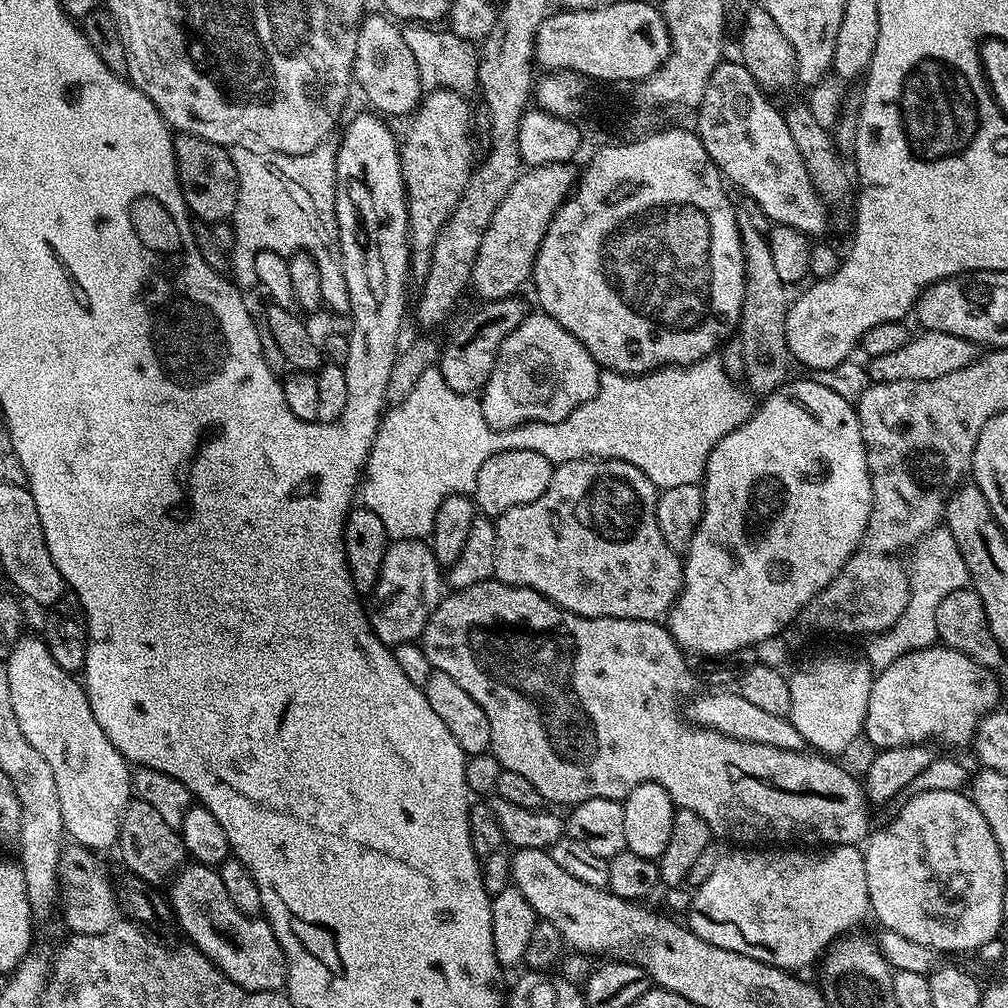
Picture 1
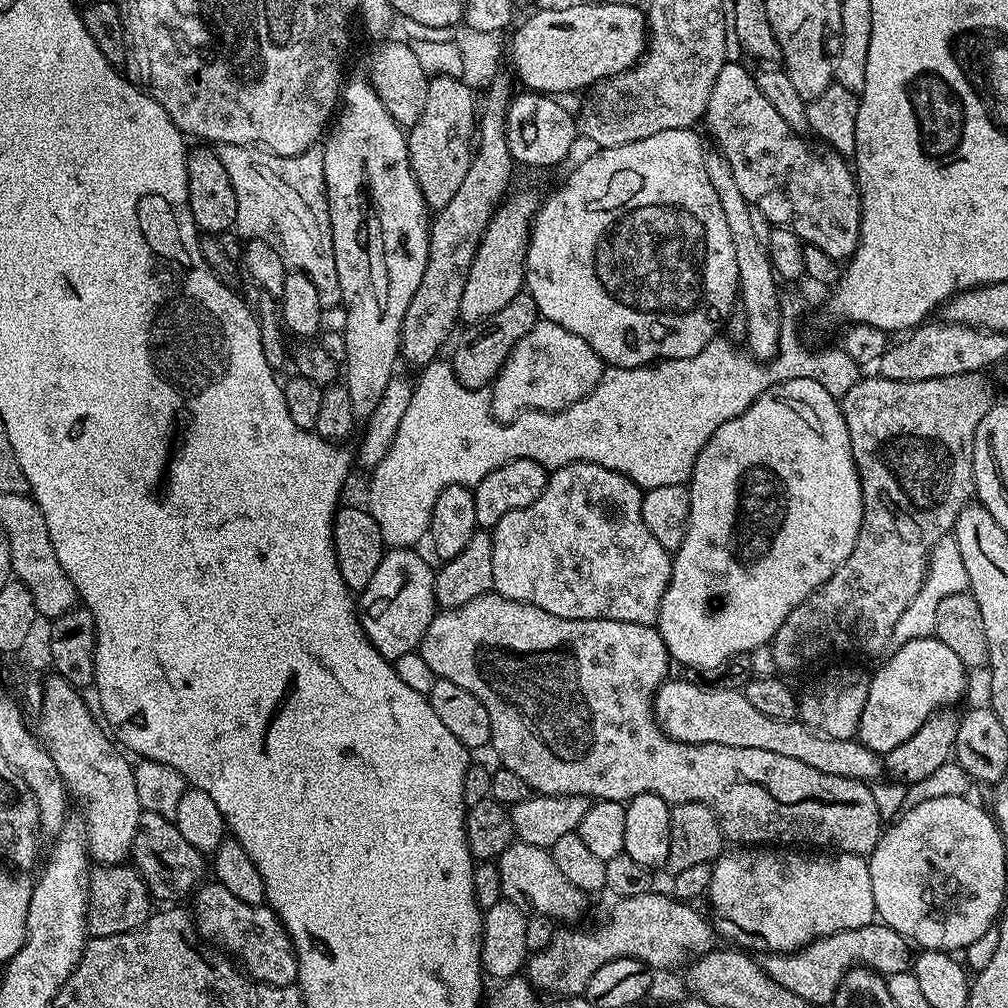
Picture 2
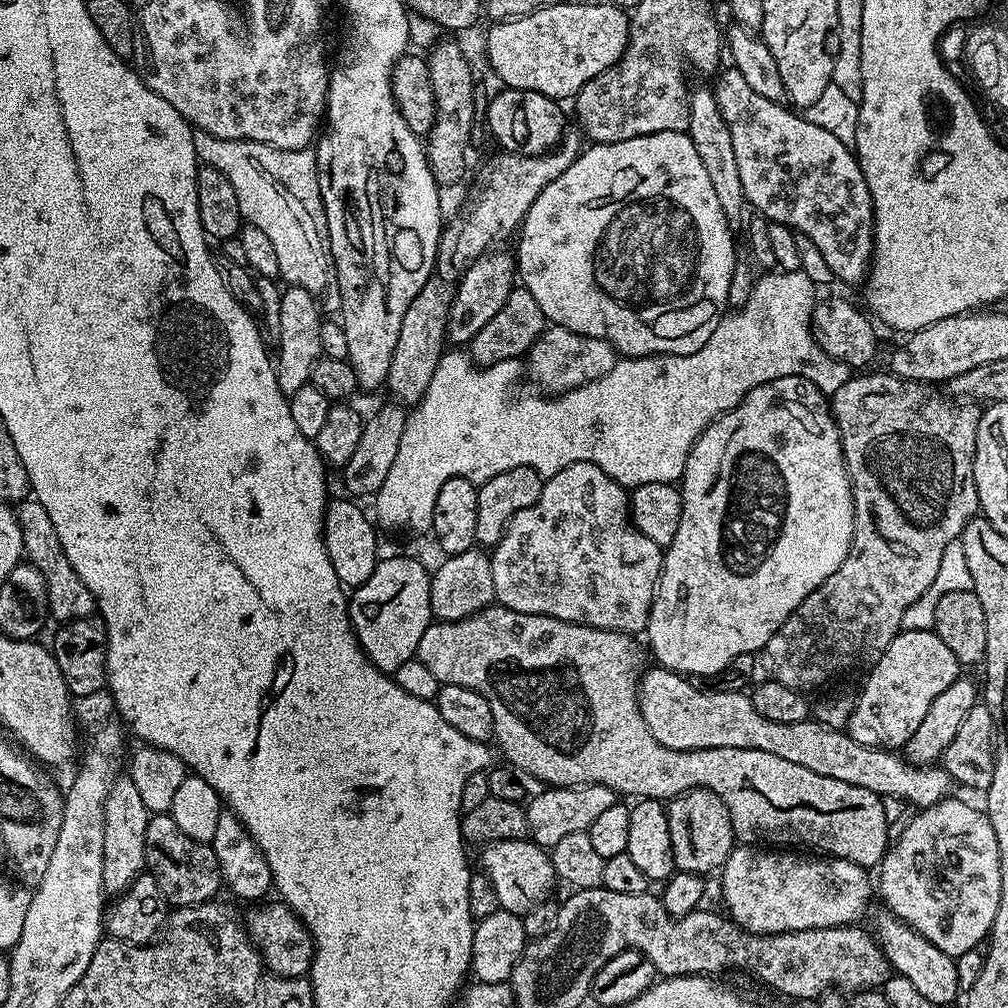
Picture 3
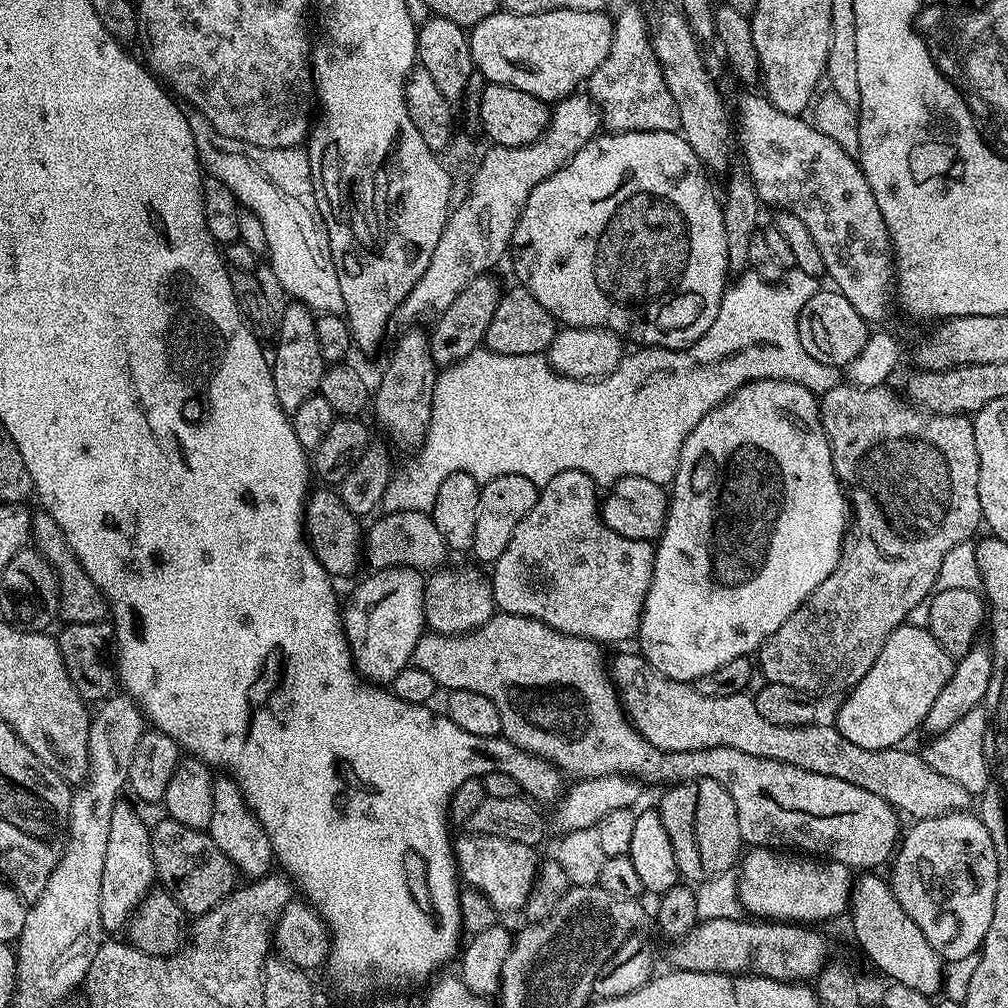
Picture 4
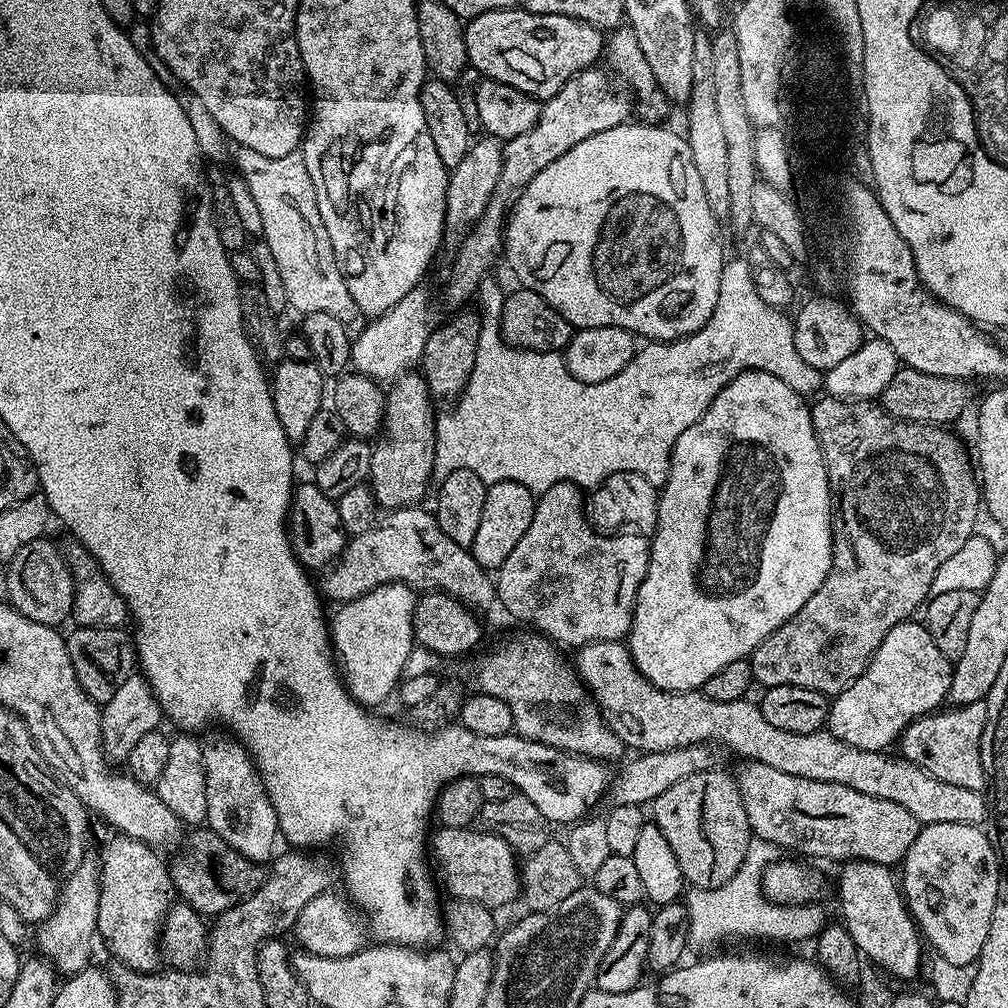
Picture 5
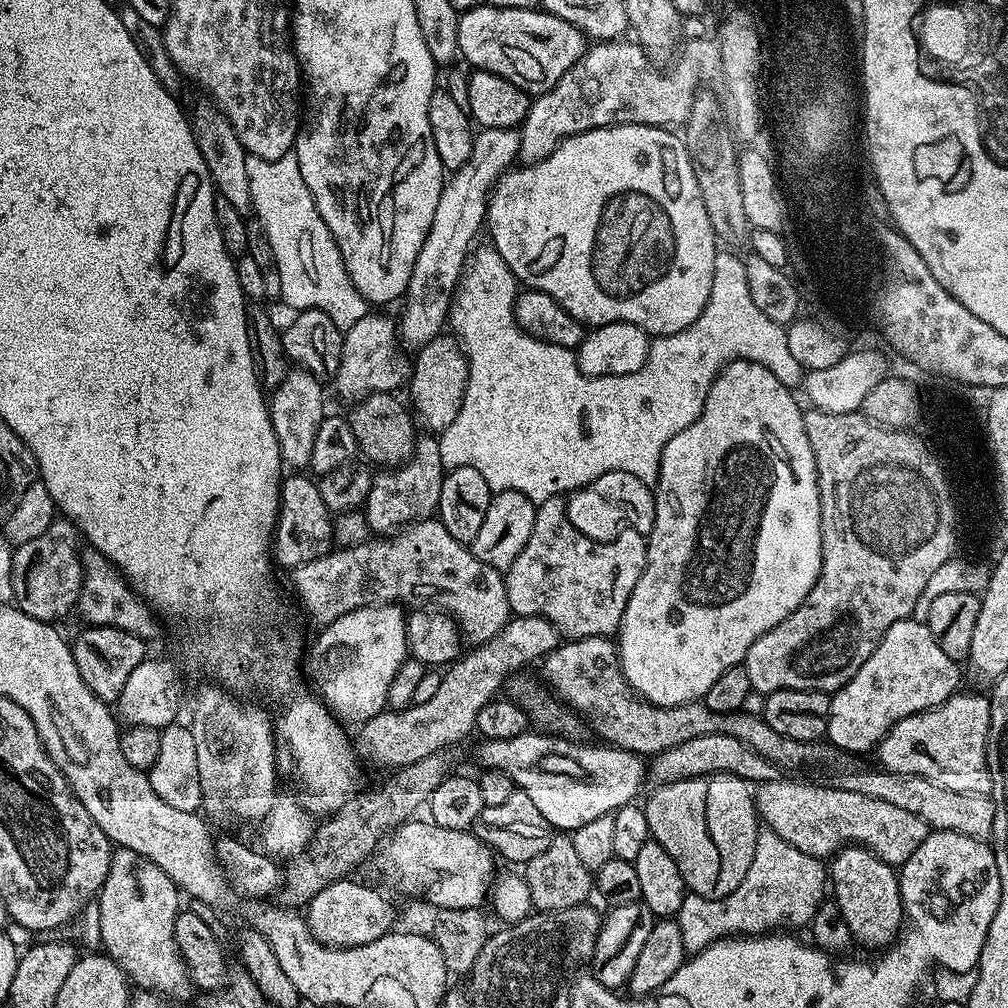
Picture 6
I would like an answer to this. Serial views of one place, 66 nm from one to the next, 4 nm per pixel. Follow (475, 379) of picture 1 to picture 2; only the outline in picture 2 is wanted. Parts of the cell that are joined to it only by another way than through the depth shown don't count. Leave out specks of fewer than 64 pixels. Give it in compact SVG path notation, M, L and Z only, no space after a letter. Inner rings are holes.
M521 290L514 298L510 298L510 302L506 302L506 306L502 306L502 310L498 310L498 314L490 314L490 318L482 318L476 324L467 325L463 329L465 332L459 333L460 341L450 355L458 382L467 388L487 389L500 373L510 350L514 350L514 346L534 327L537 319L534 298L527 290Z

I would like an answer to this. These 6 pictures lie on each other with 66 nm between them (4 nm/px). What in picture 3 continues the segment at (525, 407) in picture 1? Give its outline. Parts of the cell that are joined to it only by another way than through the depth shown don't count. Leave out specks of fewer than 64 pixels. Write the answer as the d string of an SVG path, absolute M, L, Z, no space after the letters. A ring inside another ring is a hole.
M545 327L544 333L534 342L534 346L526 353L526 372L532 375L537 389L548 394L569 392L583 384L602 378L602 374L610 374L616 365L618 353L605 340L593 336L574 334L565 328ZM528 360L528 364L527 364Z

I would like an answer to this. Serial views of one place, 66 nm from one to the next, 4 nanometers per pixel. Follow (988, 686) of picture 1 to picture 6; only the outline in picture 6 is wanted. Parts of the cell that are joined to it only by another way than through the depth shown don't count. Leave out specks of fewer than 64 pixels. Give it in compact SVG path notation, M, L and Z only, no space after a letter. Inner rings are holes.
M915 618L899 620L886 630L882 642L862 662L862 670L850 678L832 696L832 705L828 715L828 730L826 740L831 747L844 754L856 754L852 752L868 752L877 747L884 735L896 725L902 718L910 718L919 712L929 712L931 708L937 708L942 702L946 702L951 696L957 695L960 684L961 665L950 658L950 654L944 653L942 646L930 634L927 624L919 624Z

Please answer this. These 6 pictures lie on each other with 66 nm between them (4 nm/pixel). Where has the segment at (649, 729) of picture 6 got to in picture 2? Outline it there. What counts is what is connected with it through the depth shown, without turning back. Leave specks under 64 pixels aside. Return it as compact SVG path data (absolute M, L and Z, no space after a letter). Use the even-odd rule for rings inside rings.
M669 678L661 684L652 701L656 711L656 720L660 728L670 737L683 744L721 744L722 746L742 746L750 750L771 750L774 754L786 754L786 758L798 758L798 762L806 762L806 766L814 766L814 770L822 770L824 774L841 776L851 780L873 782L882 776L882 760L877 753L871 752L860 743L859 739L839 740L823 736L821 732L811 728L803 720L783 720L770 718L770 714L762 714L762 710L754 710L744 697L743 691L732 688L699 688L688 680Z

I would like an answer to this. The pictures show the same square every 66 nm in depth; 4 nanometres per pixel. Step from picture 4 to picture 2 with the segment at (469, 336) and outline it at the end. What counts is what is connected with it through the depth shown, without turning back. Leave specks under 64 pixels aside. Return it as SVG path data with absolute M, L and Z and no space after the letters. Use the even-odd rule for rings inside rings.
M528 192L511 196L492 215L492 221L486 226L474 254L468 281L462 290L460 320L465 325L476 324L482 318L490 318L490 314L498 314L498 310L502 310L502 306L506 306L506 302L510 302L510 298L514 298L525 287L524 263L528 253L530 225L536 215L538 200Z

